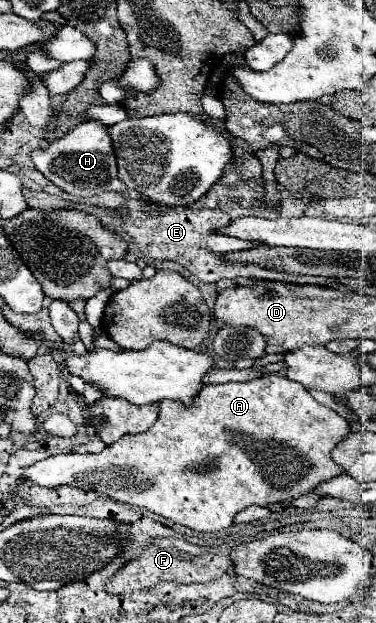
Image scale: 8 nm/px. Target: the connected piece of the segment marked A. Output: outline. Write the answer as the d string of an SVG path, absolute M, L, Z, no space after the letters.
M269 373L243 383L203 385L189 407L165 399L161 401L157 421L147 431L123 437L101 453L69 453L37 461L25 469L23 481L43 487L71 485L93 489L121 503L145 507L193 531L209 533L229 527L235 515L249 505L267 507L269 503L295 499L319 483L341 475L341 467L331 461L329 451L349 433L349 423L333 409L317 403L301 383Z

